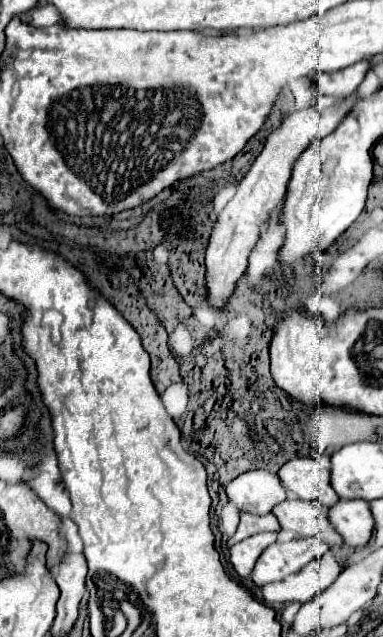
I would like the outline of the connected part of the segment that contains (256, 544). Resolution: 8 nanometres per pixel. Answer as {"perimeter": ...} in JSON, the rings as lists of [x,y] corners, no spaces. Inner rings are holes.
{"perimeter":[[[262,532],[258,536],[250,536],[250,538],[234,544],[230,548],[230,562],[232,562],[234,570],[236,570],[236,574],[240,578],[248,578],[254,564],[256,564],[256,560],[260,558],[260,554],[270,544],[274,544],[276,538],[278,538],[278,534],[274,534],[274,532],[266,532],[266,534]]]}

